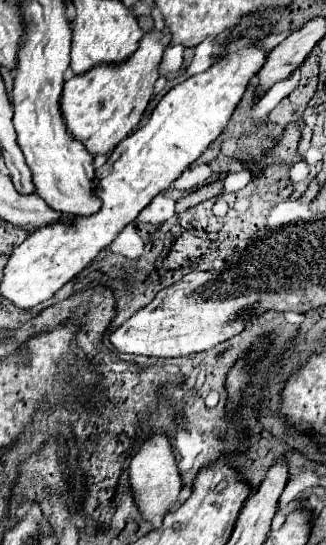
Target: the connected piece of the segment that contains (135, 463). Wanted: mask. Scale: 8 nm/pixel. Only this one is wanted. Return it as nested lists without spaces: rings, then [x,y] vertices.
[[[152,432],[148,436],[148,440],[140,446],[136,456],[132,458],[128,474],[130,474],[128,482],[130,482],[132,498],[138,506],[138,510],[142,512],[146,522],[158,526],[160,520],[156,520],[156,518],[164,518],[168,512],[172,512],[180,504],[178,496],[182,490],[182,478],[180,478],[180,470],[178,470],[176,458],[174,458],[170,438],[164,432]]]

